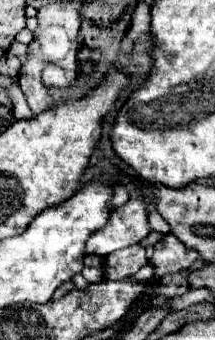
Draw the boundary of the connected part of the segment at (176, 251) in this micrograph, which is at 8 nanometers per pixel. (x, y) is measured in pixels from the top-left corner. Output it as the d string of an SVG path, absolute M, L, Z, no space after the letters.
M166 234L158 244L154 244L154 256L150 262L156 266L154 276L160 278L168 272L190 268L198 258L198 250L190 250L188 246L182 246L174 234Z

